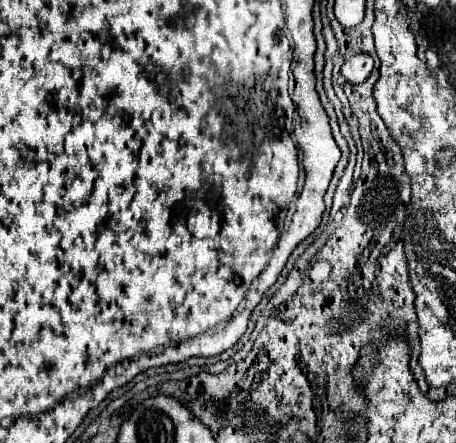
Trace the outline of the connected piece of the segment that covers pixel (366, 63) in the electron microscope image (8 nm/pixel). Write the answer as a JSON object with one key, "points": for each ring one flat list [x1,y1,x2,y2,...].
{"points":[[356,53,344,61,342,75,350,85,360,85,362,81,366,81,366,77,370,77,372,65,374,65,374,61,370,55]]}

